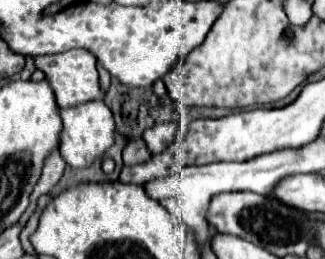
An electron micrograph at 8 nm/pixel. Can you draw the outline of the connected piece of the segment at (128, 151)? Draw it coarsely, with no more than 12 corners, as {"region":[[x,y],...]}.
{"region":[[128,140],[122,152],[125,165],[132,166],[151,158],[144,140]]}

